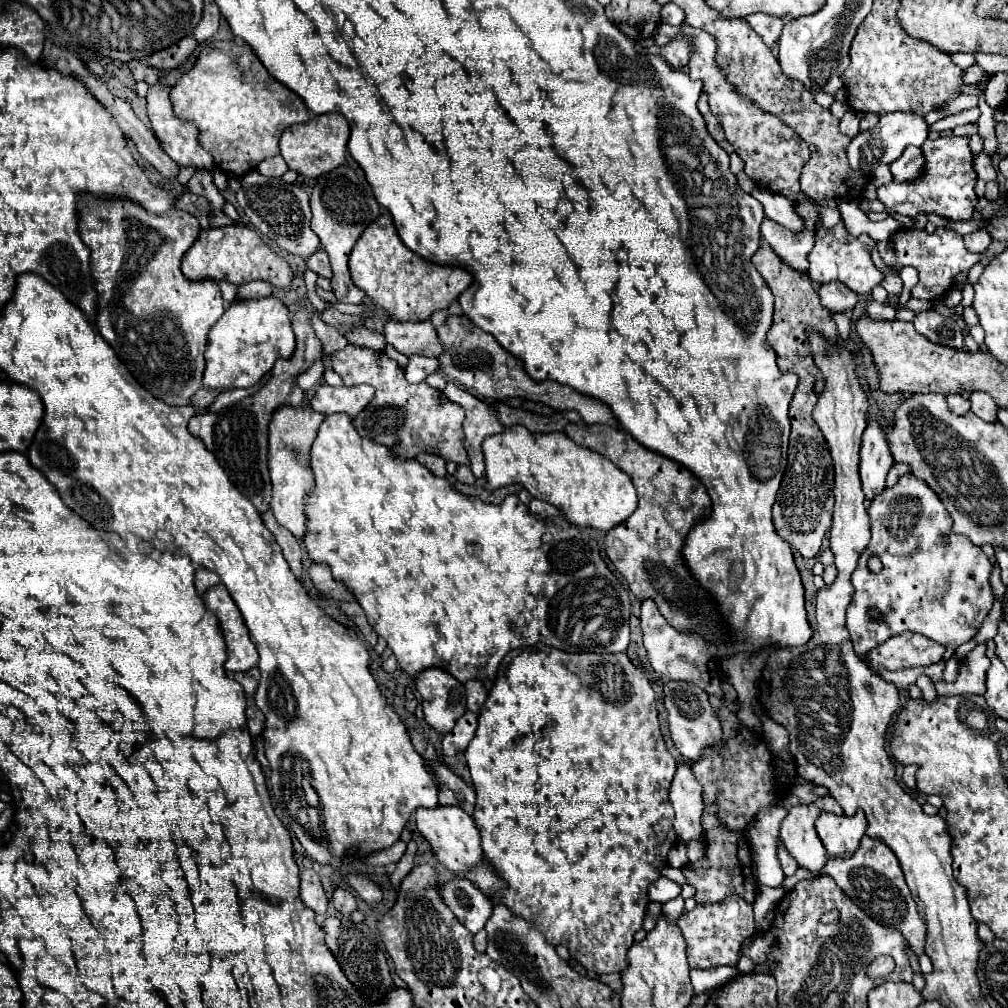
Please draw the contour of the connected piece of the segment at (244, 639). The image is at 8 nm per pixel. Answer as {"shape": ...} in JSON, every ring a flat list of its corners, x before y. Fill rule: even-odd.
{"shape":[[223,583,211,587,203,601,207,603,207,609,213,611,219,619,225,643,227,643,227,663,225,669,229,673,237,671,249,671,257,665,257,647,249,637,249,631,245,627,245,621,241,617,241,611,237,609,235,601,231,599,227,587]]}

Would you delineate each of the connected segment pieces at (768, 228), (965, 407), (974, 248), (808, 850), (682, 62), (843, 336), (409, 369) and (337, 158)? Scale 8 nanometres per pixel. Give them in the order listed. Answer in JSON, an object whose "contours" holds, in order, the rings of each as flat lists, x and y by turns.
{"contours":[[[809,201,797,203,797,211,803,215,807,223,807,231,791,233,789,229,777,225,775,221,765,219,761,223,761,235,789,267,795,267,795,271,807,273,807,267,809,267,807,255,811,253,811,247,815,243,813,237,815,237,817,213,813,213,813,205]],[[955,393,955,395,947,395,947,403,949,403,949,409,957,415,965,415,969,413,969,399]],[[985,229,965,235,963,241,965,241,965,247,967,247,971,253,983,253,983,251,991,245,991,237,989,237,989,233,987,233]],[[795,805,781,821,781,841,787,853,801,869,811,871,815,877,823,875,827,863,827,851,815,831,819,813,821,811,815,805]],[[677,35,669,45,661,47,661,57,675,69,681,69,687,65,689,61,689,51,691,47,687,45,687,41,683,41,681,35]],[[833,313,831,317,833,317,833,321,837,323,837,329,839,329,839,343,845,345,847,339,849,339,849,331,851,331,851,319,843,313]],[[413,355,409,357,409,365,405,367,405,377,409,383,421,383,425,381,427,375,437,371,437,361,435,359,427,359,423,355]],[[325,113,317,115,307,123,291,125,283,131,279,149,281,157,289,165,289,169,297,171,303,177,319,177,323,173,329,173,331,169,339,167,345,161,347,153,347,141,349,141,349,123,341,113]]]}

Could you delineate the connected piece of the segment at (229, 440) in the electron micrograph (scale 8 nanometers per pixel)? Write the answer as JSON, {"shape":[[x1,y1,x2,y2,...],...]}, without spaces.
{"shape":[[299,311,293,319,293,331,297,337,297,349,291,359,283,361,279,359,273,367,273,377,269,383,265,383,255,395,245,397,243,401,225,407,219,413,195,413,189,421,189,431,199,437,207,451,215,455,219,465,229,475,231,483,251,499,251,503,263,513,269,509,271,503,271,481,269,481,269,469,267,469,267,435,269,435,269,423,281,405,301,405,303,391,293,385,295,377,303,371,307,371,319,357,321,357,321,343,315,337,315,331,311,329,311,311]]}

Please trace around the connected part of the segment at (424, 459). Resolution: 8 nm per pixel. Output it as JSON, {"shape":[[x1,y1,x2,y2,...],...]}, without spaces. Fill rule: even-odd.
{"shape":[[423,453,423,455,419,455,419,461,421,461,423,465,427,465,427,469,429,469,433,475,437,475,437,477,445,477,445,461,443,461,441,457]]}

